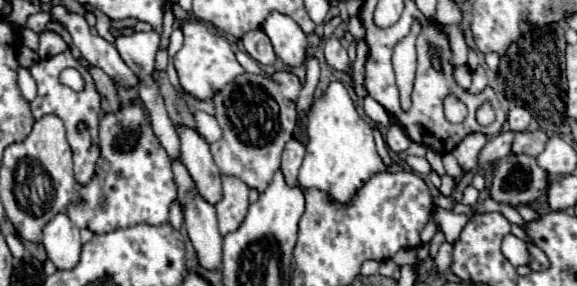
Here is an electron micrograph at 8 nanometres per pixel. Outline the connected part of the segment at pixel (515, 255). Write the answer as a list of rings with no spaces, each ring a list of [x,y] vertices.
[[[509,234],[503,240],[503,254],[513,262],[513,266],[523,266],[531,262],[531,254],[527,250],[527,244],[519,238],[515,238],[513,234]]]

